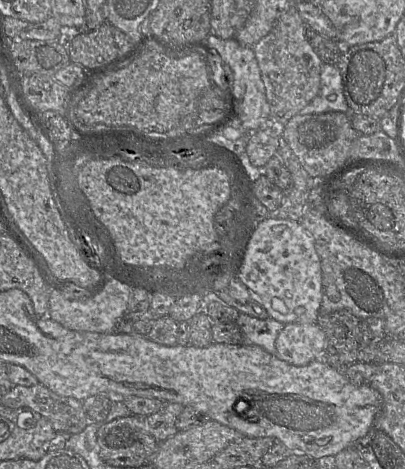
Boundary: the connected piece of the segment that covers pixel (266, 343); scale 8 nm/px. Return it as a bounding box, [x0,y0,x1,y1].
[235,313,285,355]

